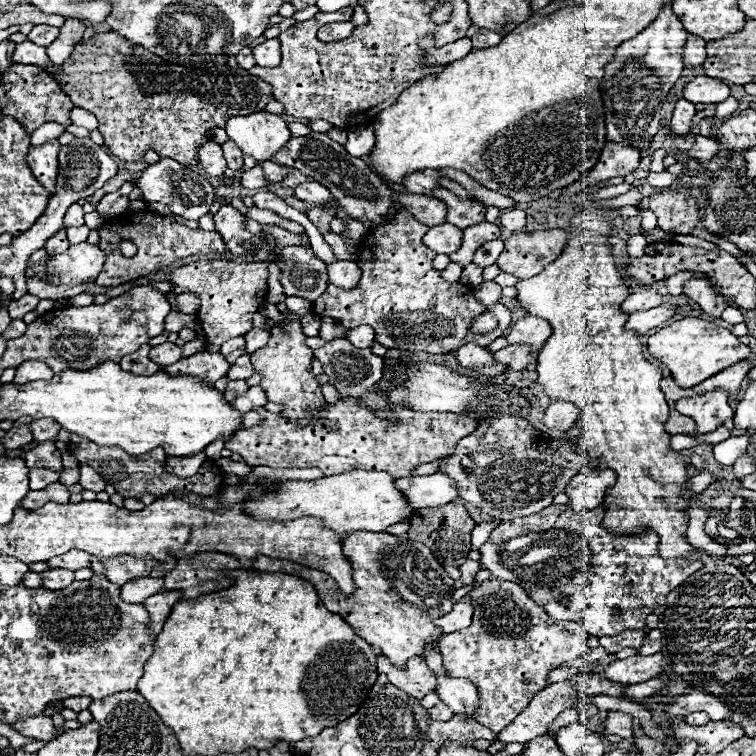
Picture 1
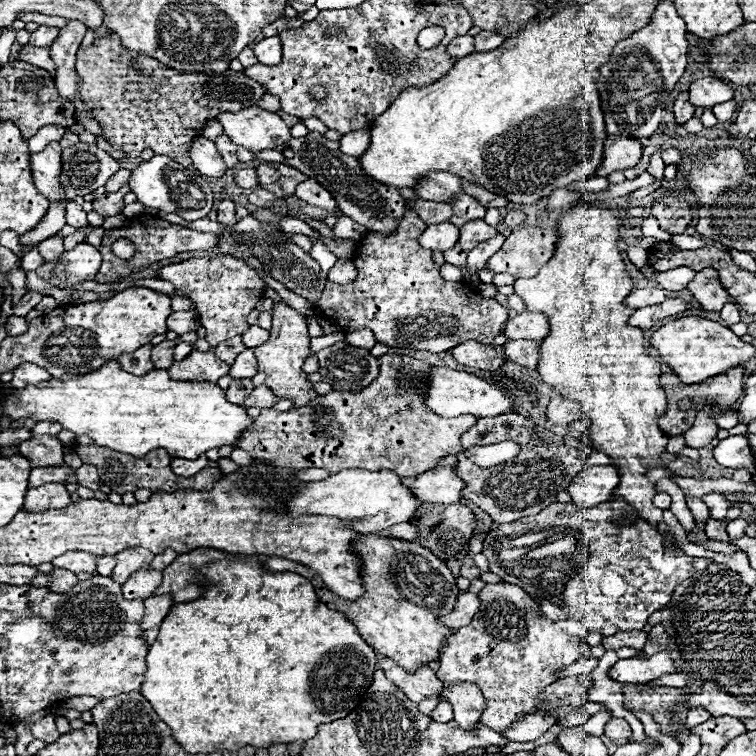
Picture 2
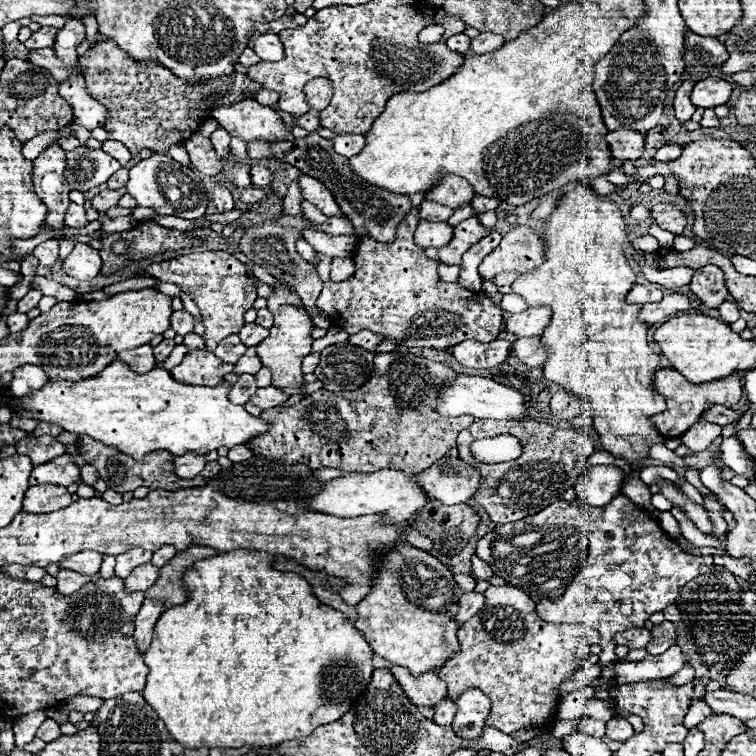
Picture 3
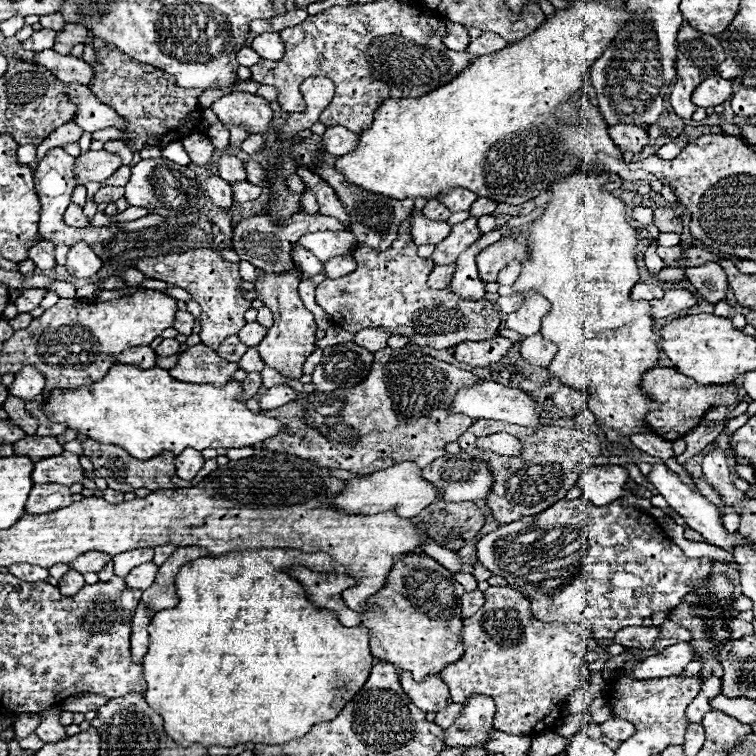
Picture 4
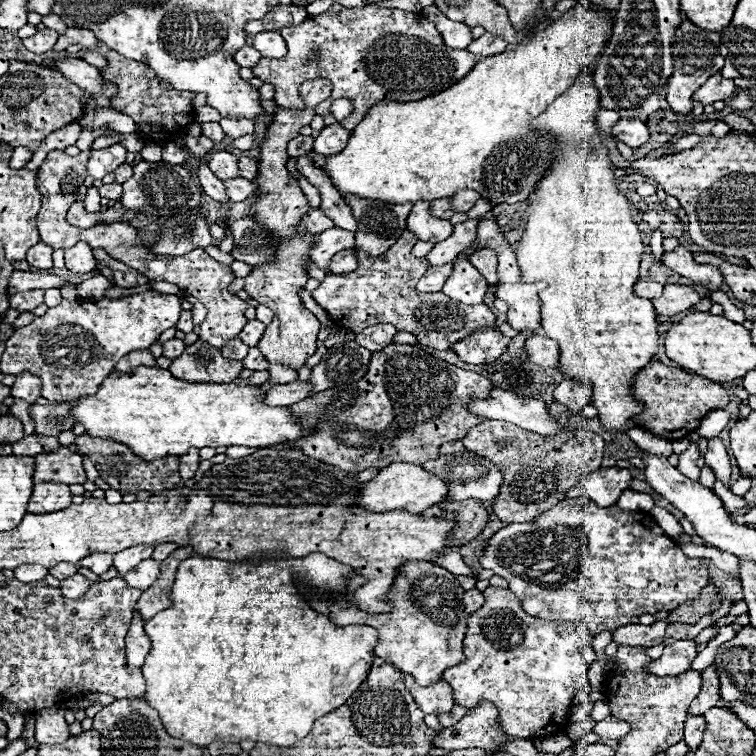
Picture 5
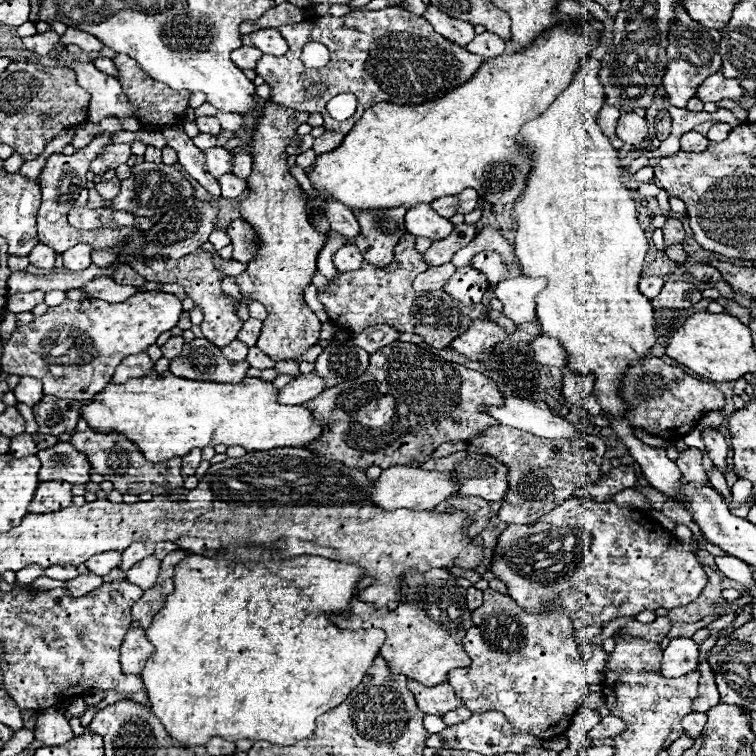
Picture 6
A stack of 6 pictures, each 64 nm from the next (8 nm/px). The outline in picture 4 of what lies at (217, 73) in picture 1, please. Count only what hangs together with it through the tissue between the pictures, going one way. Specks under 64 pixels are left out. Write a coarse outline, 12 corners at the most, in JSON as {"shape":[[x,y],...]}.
{"shape":[[96,50],[90,90],[128,122],[132,152],[200,124],[202,90]]}

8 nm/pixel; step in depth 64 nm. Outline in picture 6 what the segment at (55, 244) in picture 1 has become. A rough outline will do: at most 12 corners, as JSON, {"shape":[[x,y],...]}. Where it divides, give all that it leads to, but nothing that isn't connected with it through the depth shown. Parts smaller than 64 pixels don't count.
{"shape":[[46,244],[28,254],[32,266],[54,268],[56,252]]}

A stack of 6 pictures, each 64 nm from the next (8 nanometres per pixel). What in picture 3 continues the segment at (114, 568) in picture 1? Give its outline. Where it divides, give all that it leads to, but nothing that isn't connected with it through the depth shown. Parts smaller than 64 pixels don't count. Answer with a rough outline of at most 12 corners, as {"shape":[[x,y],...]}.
{"shape":[[130,548],[116,556],[116,576],[126,578],[134,568],[152,560],[150,550]]}

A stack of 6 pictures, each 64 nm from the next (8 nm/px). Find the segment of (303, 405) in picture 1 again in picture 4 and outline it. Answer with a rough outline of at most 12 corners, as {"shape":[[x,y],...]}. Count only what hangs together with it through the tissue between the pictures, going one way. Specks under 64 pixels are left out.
{"shape":[[264,274],[254,292],[274,324],[258,344],[266,366],[298,380],[316,322],[298,274]]}

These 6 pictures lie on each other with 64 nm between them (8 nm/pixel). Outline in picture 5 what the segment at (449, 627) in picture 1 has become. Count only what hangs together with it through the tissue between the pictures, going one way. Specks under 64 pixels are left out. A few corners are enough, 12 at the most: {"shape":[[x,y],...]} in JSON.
{"shape":[[476,588],[462,596],[466,614],[476,612],[484,604],[482,592]]}

